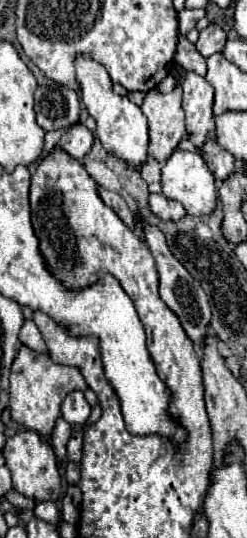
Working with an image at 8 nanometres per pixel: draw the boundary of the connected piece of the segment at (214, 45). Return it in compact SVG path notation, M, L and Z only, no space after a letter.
M211 23L207 29L201 31L195 47L197 47L197 51L207 59L207 57L211 57L213 53L221 53L225 41L227 41L227 37L225 37L223 29L221 29L219 25L213 25L213 23Z

